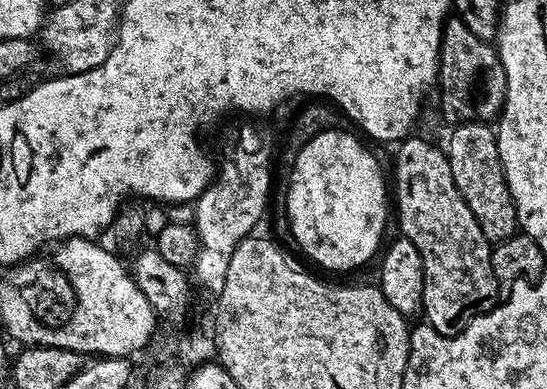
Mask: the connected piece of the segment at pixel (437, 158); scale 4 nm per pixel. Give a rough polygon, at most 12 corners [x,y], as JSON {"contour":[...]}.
{"contour":[[409,135],[394,213],[422,316],[455,337],[496,308],[492,245],[443,148]]}

